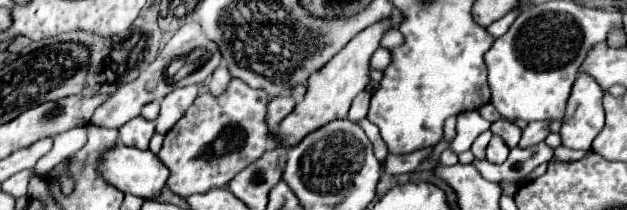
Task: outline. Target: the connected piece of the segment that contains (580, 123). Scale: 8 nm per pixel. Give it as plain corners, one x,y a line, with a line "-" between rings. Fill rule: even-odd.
588,73
578,75
560,129
564,147
582,151
588,151
592,147
594,137
604,127
602,93
604,89
596,83
592,75

